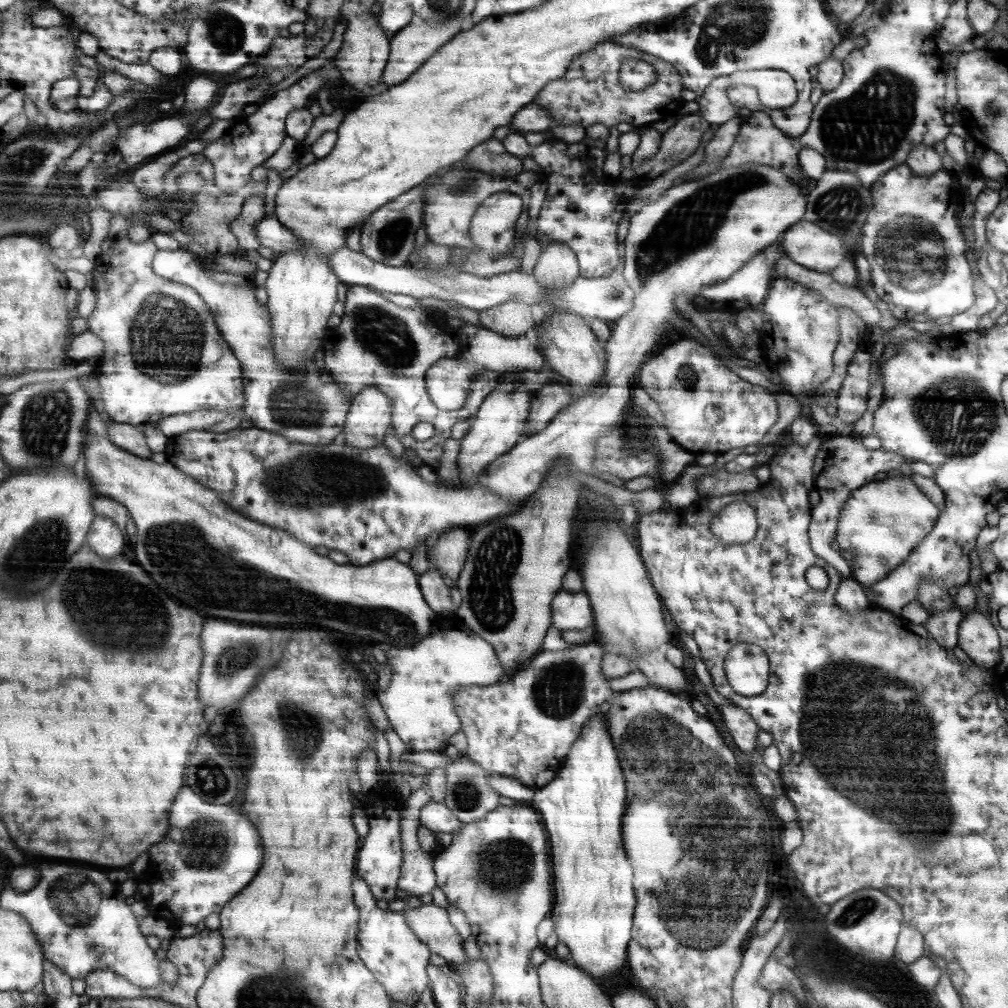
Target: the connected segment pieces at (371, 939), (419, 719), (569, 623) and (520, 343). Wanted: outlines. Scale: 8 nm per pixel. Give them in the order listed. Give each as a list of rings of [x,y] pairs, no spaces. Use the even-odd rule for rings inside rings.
[[[356,878],[352,882],[352,890],[354,890],[354,904],[360,908],[360,926],[358,926],[360,958],[364,960],[366,968],[374,974],[376,980],[386,988],[392,1004],[402,1002],[406,1006],[415,1005],[430,982],[426,970],[430,964],[432,953],[430,948],[410,929],[402,912],[380,908],[365,880]]]
[[[438,620],[438,624],[434,622],[434,632],[430,632],[430,636],[426,636],[418,644],[412,644],[410,648],[392,647],[386,653],[392,678],[390,685],[385,690],[379,689],[375,698],[384,709],[392,729],[406,744],[406,751],[441,752],[449,745],[450,736],[461,729],[460,717],[454,714],[454,694],[461,689],[491,686],[501,681],[502,668],[493,646],[472,630],[466,630],[464,624],[456,626],[448,620]]]
[[[584,591],[558,592],[553,603],[553,626],[560,633],[566,630],[585,630],[594,623],[593,606]]]
[[[464,322],[460,326],[459,335],[464,345],[462,355],[456,359],[441,359],[427,372],[427,384],[429,396],[433,398],[434,404],[444,411],[455,411],[466,405],[466,397],[470,394],[474,379],[484,377],[486,371],[499,373],[542,372],[547,369],[545,358],[539,352],[537,345],[531,344],[526,335],[516,338],[496,336],[494,332],[481,325],[468,324]]]

